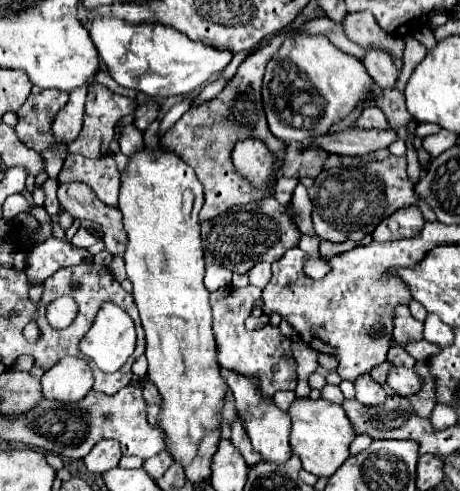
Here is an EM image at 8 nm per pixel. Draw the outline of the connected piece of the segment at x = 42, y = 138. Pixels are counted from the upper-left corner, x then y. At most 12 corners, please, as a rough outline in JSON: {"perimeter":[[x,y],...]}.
{"perimeter":[[42,90],[18,110],[16,134],[52,150],[52,120],[68,92]]}

